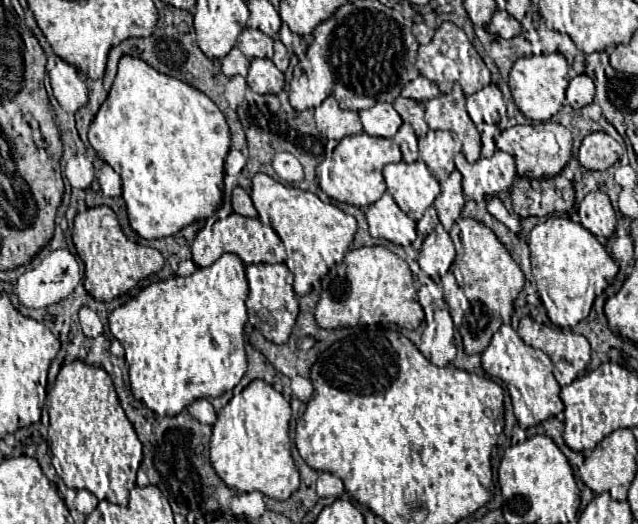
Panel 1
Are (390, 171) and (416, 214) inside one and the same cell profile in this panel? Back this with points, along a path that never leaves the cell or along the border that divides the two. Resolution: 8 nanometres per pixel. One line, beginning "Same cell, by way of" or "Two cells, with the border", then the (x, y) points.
Same cell, by way of (417, 214)

